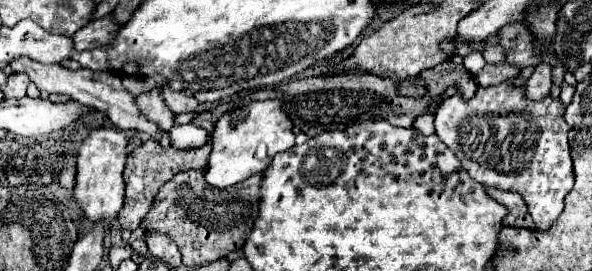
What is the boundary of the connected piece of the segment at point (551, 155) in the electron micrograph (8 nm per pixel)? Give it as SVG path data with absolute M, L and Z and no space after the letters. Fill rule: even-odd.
M504 81L494 87L478 87L472 99L462 99L462 93L446 99L436 111L434 129L472 179L482 185L520 193L528 203L538 231L546 231L562 213L564 197L574 185L564 111L566 105L560 99L548 95L532 101L524 97L524 87Z

